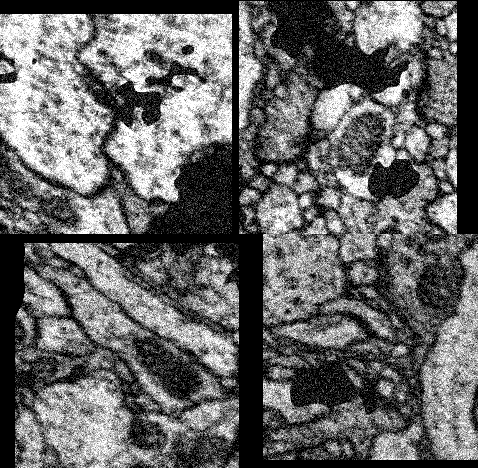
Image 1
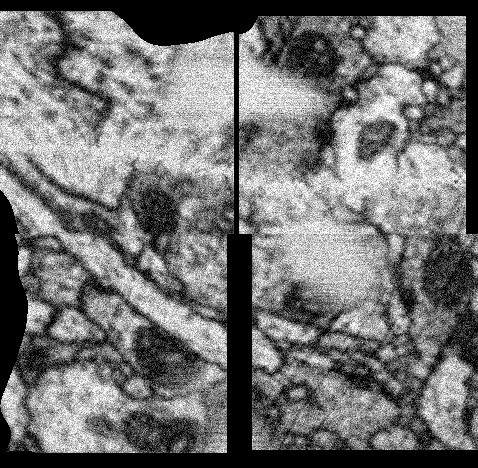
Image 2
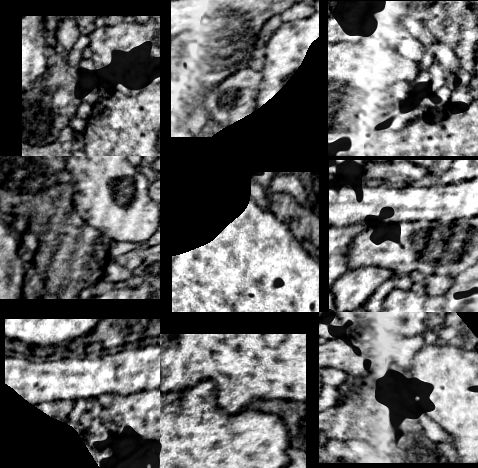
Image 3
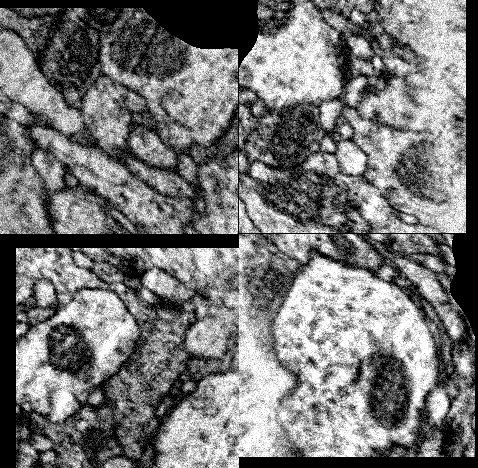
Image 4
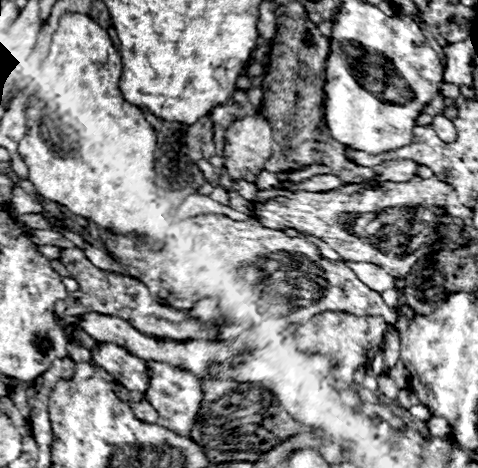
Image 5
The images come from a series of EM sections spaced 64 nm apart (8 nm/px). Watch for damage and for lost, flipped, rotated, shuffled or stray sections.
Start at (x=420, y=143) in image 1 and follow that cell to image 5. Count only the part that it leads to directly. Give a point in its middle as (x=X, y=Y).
(x=477, y=163)

